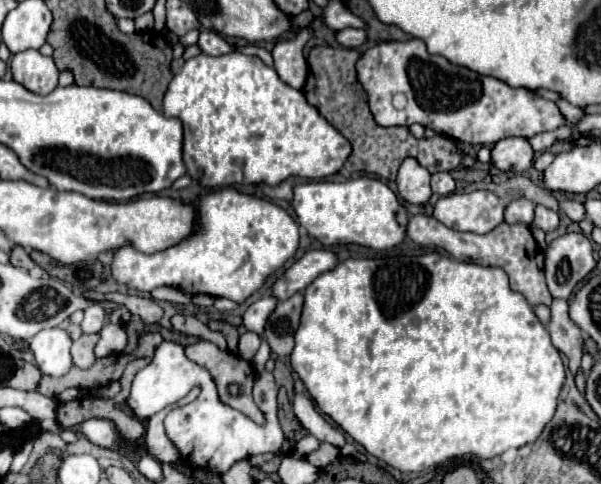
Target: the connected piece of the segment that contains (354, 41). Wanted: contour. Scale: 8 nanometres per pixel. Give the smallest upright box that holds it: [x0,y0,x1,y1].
[337,28,367,48]

